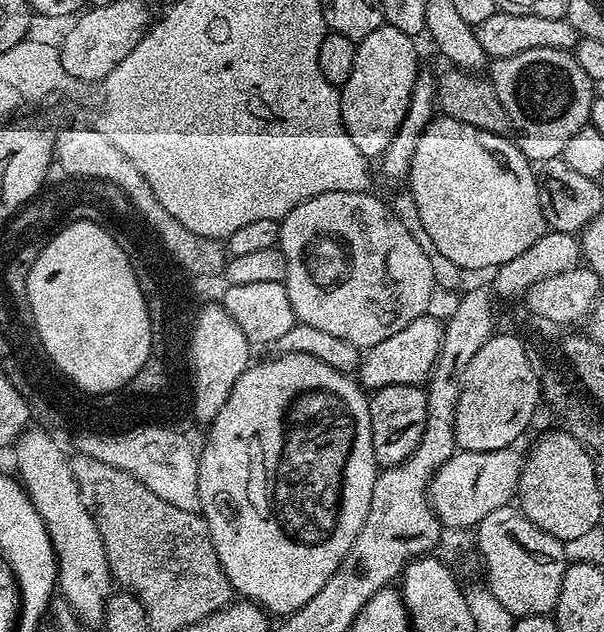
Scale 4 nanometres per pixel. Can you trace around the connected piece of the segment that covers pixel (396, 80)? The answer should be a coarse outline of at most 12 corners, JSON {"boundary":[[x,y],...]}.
{"boundary":[[383,25],[358,42],[342,123],[379,159],[406,119],[422,66]]}

